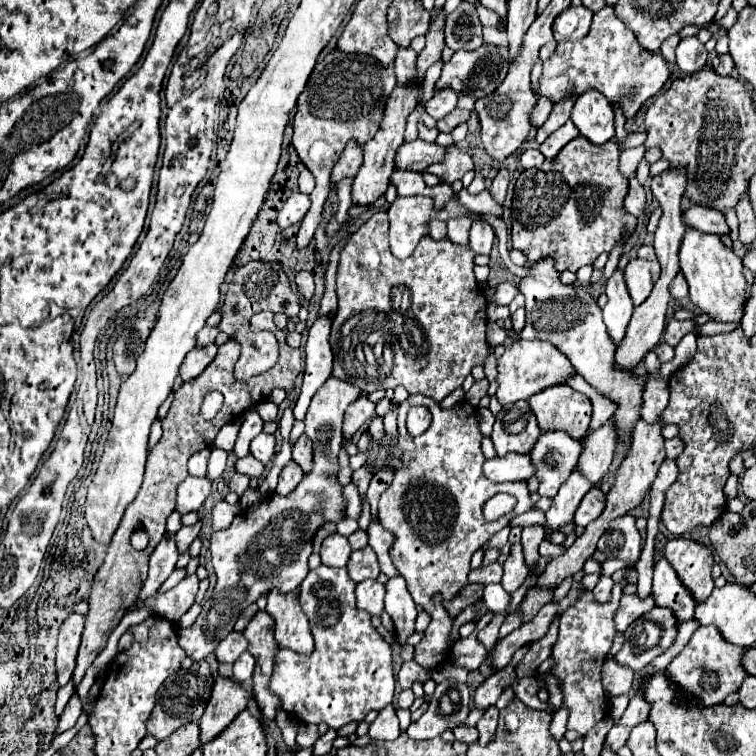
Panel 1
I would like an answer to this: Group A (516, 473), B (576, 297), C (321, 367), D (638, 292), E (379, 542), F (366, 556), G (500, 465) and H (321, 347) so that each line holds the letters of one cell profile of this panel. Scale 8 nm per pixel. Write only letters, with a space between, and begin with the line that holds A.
A G
B
C H
D
E
F

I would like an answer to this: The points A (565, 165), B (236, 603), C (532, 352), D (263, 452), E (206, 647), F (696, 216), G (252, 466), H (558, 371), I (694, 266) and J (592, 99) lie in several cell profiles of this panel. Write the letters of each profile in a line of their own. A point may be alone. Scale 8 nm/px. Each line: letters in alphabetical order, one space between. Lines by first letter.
A
B E
C H
D
F
G
I
J

